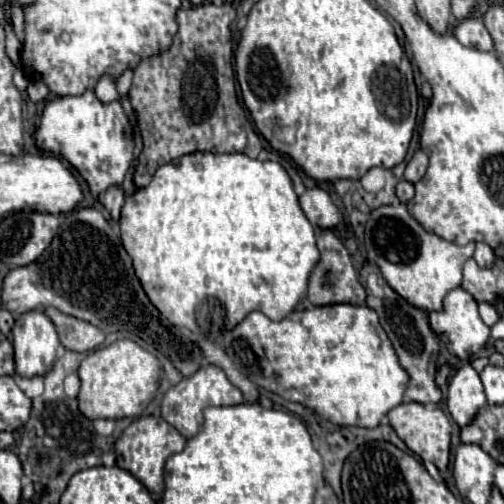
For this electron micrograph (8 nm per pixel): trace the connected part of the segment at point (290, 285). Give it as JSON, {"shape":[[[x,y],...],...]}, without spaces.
{"shape":[[[190,153],[184,155],[176,163],[168,163],[156,169],[152,181],[148,187],[138,189],[134,195],[126,197],[126,203],[122,207],[122,219],[120,219],[120,235],[122,235],[122,245],[126,247],[126,253],[134,261],[134,271],[136,277],[140,279],[148,299],[154,303],[154,307],[170,319],[176,327],[186,327],[192,333],[206,335],[208,339],[220,339],[224,331],[230,331],[236,327],[250,311],[262,311],[266,317],[278,321],[284,319],[288,313],[294,311],[294,307],[300,303],[302,295],[306,293],[310,271],[320,259],[318,247],[316,247],[316,237],[314,237],[314,227],[302,213],[298,205],[298,195],[292,189],[292,181],[284,167],[274,161],[258,161],[250,159],[242,153],[228,153],[228,155],[214,155],[214,153]]]}

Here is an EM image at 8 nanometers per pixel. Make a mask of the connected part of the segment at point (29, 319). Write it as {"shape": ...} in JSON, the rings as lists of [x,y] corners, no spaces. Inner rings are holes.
{"shape":[[[40,311],[20,315],[12,329],[16,375],[36,377],[46,375],[56,359],[58,335],[52,321]]]}

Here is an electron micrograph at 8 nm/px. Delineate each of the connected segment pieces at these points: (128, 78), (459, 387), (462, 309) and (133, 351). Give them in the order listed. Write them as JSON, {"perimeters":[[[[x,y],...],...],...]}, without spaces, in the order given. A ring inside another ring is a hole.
{"perimeters":[[[[128,67],[128,69],[118,77],[118,95],[120,95],[120,97],[124,97],[124,95],[128,93],[130,85],[132,85],[132,75],[134,75],[134,71]]],[[[466,363],[448,381],[448,411],[462,427],[462,423],[470,423],[476,411],[484,405],[486,397],[480,375],[472,369],[470,363]]],[[[462,287],[452,289],[444,297],[444,309],[442,311],[432,311],[430,313],[430,327],[446,343],[448,351],[462,361],[472,359],[486,345],[486,341],[490,337],[490,327],[478,315],[478,303]]],[[[120,339],[114,341],[108,347],[100,347],[92,353],[88,353],[88,357],[80,363],[78,369],[80,375],[80,393],[78,393],[78,405],[80,411],[88,417],[88,419],[122,419],[122,417],[138,417],[148,403],[154,399],[156,389],[158,389],[158,381],[160,381],[160,361],[148,353],[146,349],[142,349],[140,345],[136,345],[130,339]]]]}

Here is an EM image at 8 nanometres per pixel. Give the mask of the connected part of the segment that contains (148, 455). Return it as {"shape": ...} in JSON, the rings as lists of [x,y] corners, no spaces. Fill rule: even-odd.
{"shape":[[[146,415],[146,417],[138,417],[136,421],[132,421],[124,433],[118,437],[114,453],[116,453],[116,465],[120,469],[130,471],[140,483],[146,485],[146,489],[154,495],[162,495],[164,491],[164,463],[170,455],[182,451],[186,445],[186,439],[182,435],[178,435],[178,431],[174,431],[174,427],[170,427],[162,417],[154,417],[154,415]]]}

